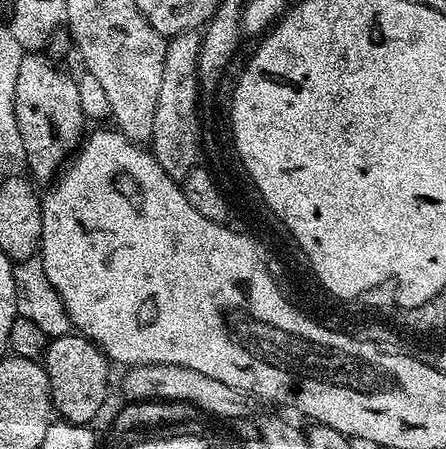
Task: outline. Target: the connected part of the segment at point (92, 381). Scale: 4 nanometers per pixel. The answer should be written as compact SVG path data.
M79 333L53 338L42 356L44 371L52 394L55 414L61 420L77 425L88 425L104 407L108 395L108 367L110 360L91 339Z

